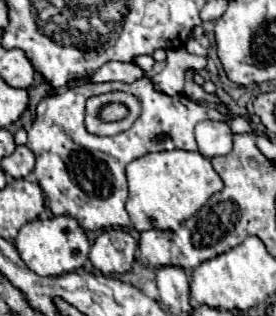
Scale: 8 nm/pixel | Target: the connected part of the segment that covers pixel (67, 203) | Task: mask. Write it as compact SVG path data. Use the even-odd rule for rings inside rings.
M149 78L137 80L133 84L123 82L107 82L107 84L83 84L69 88L63 94L51 94L37 106L37 116L29 134L29 150L35 154L35 178L49 198L51 212L71 214L81 222L85 230L107 230L107 228L131 228L129 214L125 210L127 202L127 180L125 180L125 164L151 154L165 150L197 150L197 142L193 136L193 128L201 120L225 120L225 116L189 100L187 96L167 96L157 92ZM115 90L133 92L141 98L143 112L135 120L135 124L111 138L93 136L85 130L85 102L93 95L100 95ZM167 126L173 126L173 142L159 142L157 136L161 132L169 132Z

